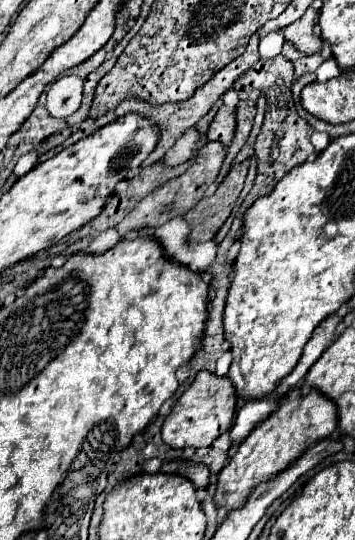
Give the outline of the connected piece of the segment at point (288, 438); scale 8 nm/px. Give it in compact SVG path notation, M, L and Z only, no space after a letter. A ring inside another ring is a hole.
M317 390L309 392L307 396L287 396L279 402L279 408L261 422L239 446L237 454L231 462L219 472L217 492L213 502L217 508L225 508L233 512L243 508L249 494L263 482L273 480L279 472L287 470L307 448L321 442L323 438L331 438L337 428L337 406Z

